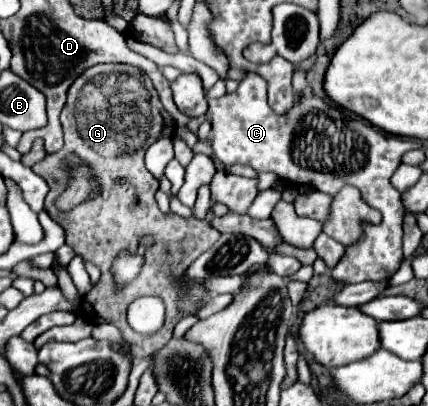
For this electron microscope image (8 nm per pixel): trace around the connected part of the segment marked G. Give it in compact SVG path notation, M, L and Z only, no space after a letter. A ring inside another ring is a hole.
M94 65L86 69L68 89L68 99L60 113L64 149L44 157L32 167L50 185L50 193L46 195L46 211L64 227L66 243L74 249L76 255L94 263L102 271L102 277L94 289L82 297L84 317L88 317L92 323L116 325L122 337L130 341L132 353L138 359L156 353L170 341L174 325L180 317L186 317L184 305L192 301L188 293L180 293L180 273L184 273L192 261L196 261L220 239L220 233L206 221L166 215L154 201L159 181L144 167L144 153L160 137L172 137L174 121L168 117L166 125L166 117L168 115L160 103L158 93L144 73L136 73L134 67L128 65ZM128 75L132 75L136 81L124 81ZM70 153L76 153L90 167L100 185L100 191L96 197L76 205L74 209L60 211L56 209L56 199L70 181L70 163L66 161L66 155ZM140 233L156 233L156 245L144 251L144 265L138 277L124 289L116 289L110 267L122 251L136 251L136 237L140 237ZM144 295L158 295L166 305L164 325L152 335L140 335L126 323L128 305Z

